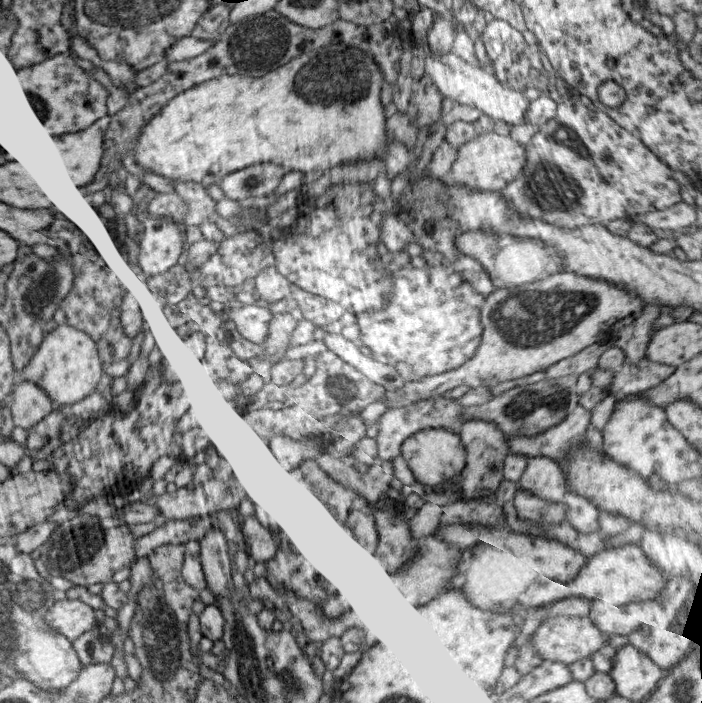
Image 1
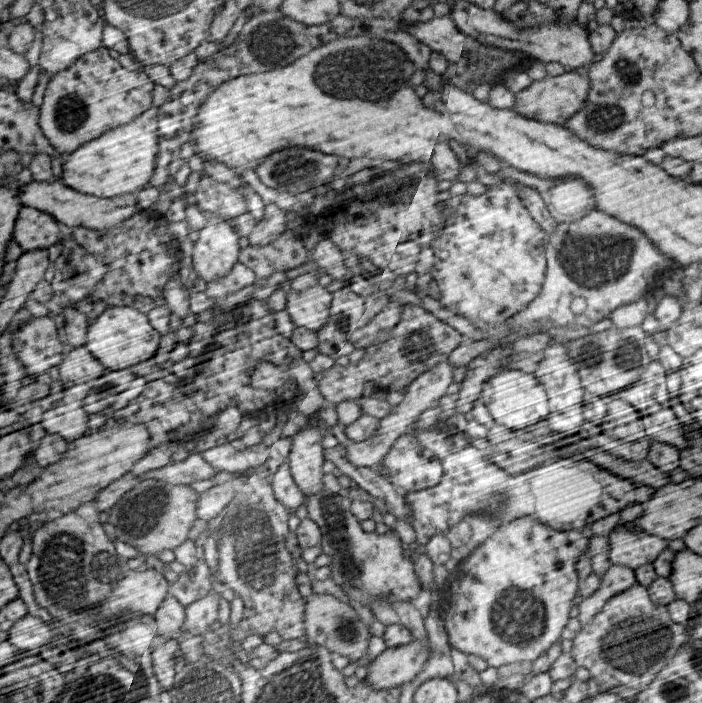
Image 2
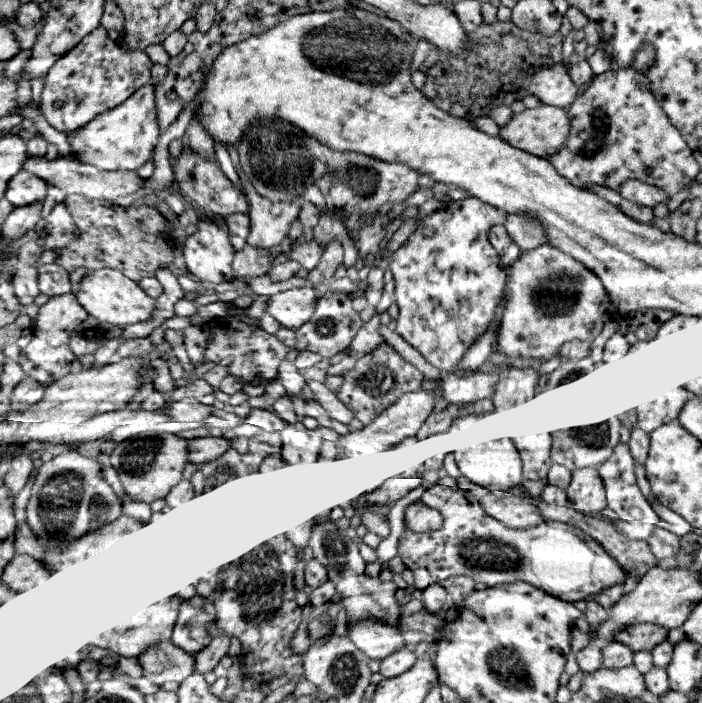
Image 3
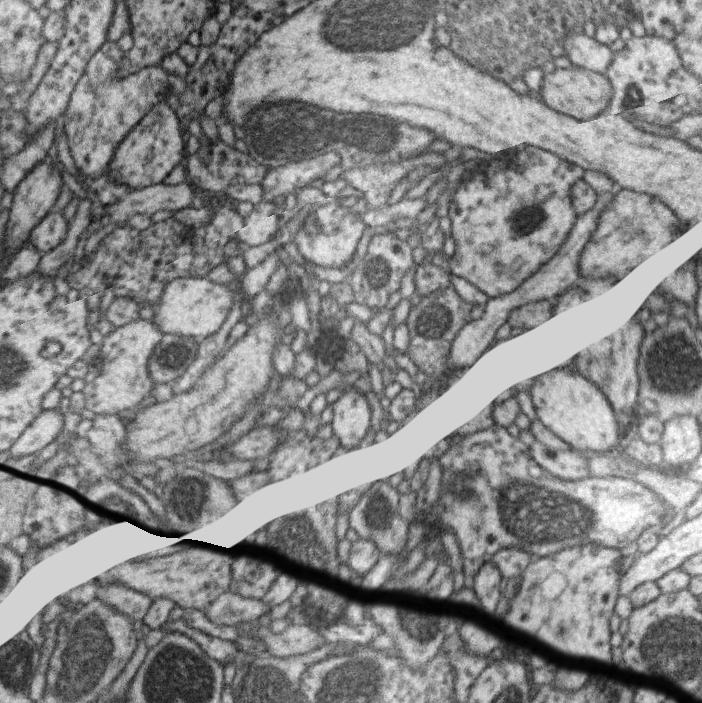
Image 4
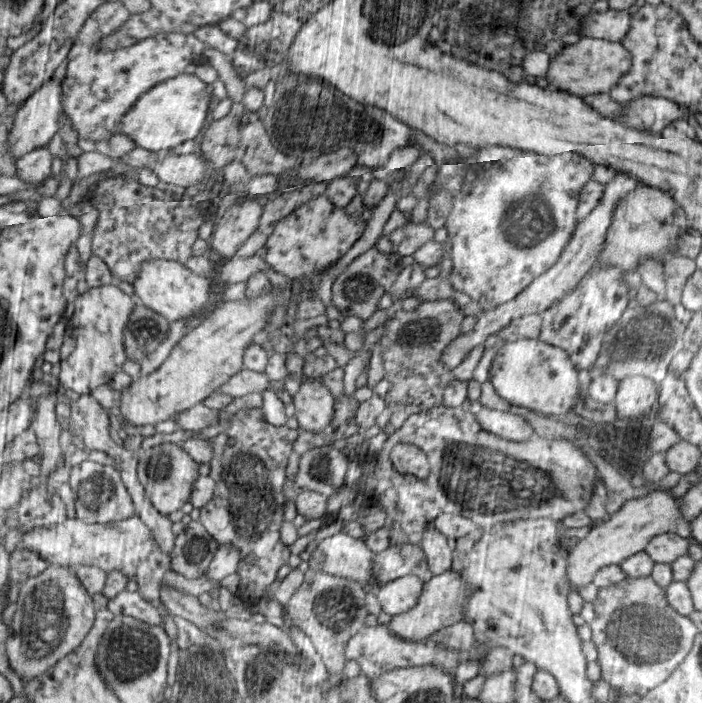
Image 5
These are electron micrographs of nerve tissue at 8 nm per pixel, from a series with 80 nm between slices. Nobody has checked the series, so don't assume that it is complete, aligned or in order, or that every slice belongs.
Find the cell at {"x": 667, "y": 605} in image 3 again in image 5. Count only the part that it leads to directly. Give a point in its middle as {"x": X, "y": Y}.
{"x": 641, "y": 520}

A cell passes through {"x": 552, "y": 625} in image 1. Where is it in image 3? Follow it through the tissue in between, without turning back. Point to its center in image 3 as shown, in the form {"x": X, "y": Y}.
{"x": 640, "y": 637}

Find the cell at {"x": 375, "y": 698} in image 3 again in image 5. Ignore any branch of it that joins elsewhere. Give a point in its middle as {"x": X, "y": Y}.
{"x": 440, "y": 603}

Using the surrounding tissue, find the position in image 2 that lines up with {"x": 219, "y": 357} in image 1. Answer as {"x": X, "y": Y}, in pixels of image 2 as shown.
{"x": 262, "y": 340}

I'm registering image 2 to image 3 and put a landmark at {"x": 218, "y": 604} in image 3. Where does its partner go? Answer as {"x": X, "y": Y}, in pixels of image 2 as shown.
{"x": 211, "y": 557}

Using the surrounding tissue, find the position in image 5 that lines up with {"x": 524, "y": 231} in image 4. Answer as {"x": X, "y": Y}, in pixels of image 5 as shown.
{"x": 530, "y": 236}

